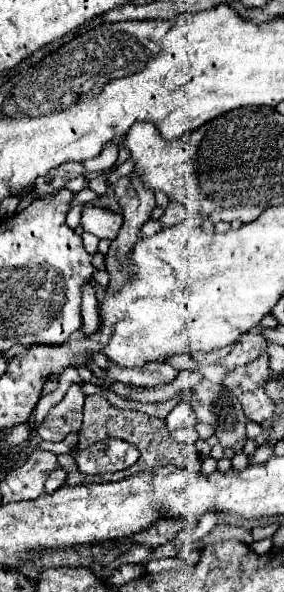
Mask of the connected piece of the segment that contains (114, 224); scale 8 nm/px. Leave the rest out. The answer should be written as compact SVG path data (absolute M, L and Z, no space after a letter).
M84 208L82 212L82 228L84 232L90 232L98 238L108 238L114 240L116 232L122 226L122 216L114 214L110 210L102 210L102 208Z

